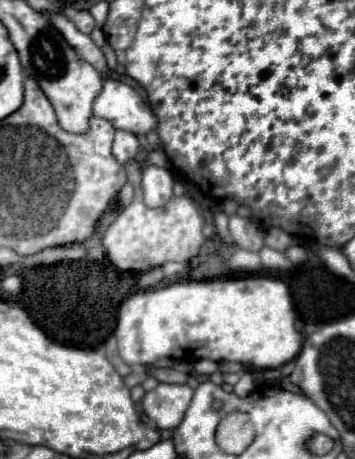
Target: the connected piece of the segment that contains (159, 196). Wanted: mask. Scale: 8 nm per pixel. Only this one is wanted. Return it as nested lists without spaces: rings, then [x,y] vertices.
[[[148,166],[142,174],[144,202],[152,208],[164,206],[172,198],[172,184],[174,184],[174,178],[170,170],[160,166]]]

